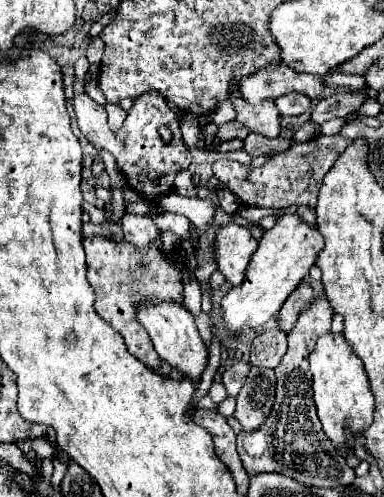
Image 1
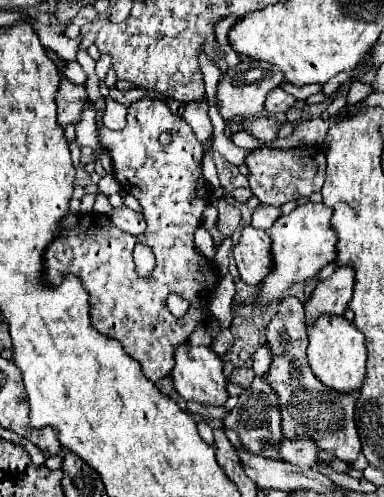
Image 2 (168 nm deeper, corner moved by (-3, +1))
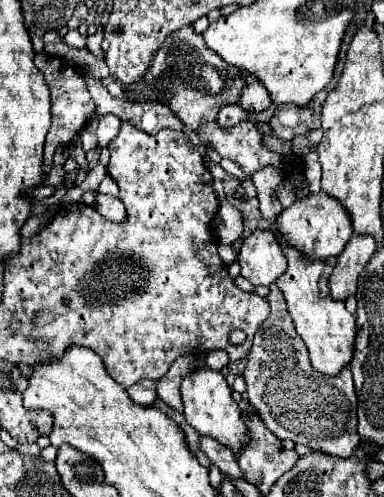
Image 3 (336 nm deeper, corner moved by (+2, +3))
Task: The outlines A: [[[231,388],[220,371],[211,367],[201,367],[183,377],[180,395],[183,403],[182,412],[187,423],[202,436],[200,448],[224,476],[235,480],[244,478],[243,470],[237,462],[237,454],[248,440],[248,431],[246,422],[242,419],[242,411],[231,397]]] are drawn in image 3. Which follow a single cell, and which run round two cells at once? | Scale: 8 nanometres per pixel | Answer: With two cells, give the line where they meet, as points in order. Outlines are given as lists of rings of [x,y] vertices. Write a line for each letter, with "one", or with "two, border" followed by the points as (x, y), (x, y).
A: two, border (202, 436), (210, 435), (219, 440), (236, 455)

